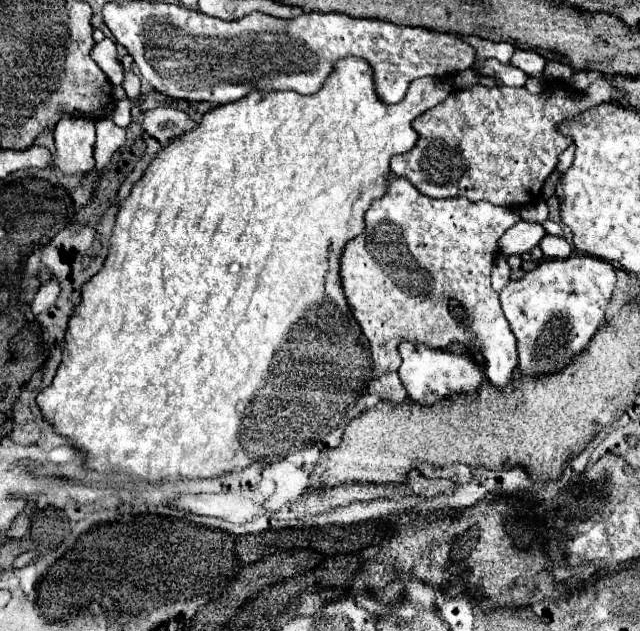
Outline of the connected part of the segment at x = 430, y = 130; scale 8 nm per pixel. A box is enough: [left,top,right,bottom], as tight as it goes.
[392,77,624,209]

